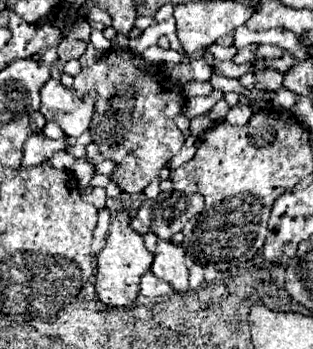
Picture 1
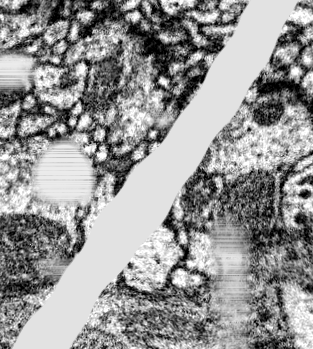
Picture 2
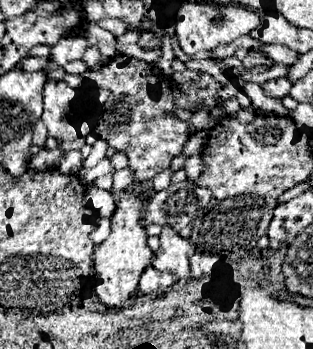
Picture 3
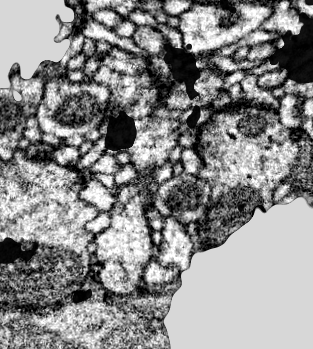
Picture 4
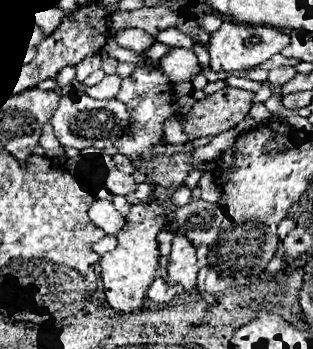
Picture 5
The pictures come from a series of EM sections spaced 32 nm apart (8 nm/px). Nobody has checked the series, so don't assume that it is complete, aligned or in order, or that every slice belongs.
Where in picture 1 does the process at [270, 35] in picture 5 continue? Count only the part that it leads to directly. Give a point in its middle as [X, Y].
[197, 25]

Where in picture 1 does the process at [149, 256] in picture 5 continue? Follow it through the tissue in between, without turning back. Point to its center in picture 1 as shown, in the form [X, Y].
[124, 260]

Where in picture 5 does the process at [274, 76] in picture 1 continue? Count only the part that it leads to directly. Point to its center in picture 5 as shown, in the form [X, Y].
[301, 100]

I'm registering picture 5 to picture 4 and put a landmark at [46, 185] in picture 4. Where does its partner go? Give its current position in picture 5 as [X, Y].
[58, 199]

